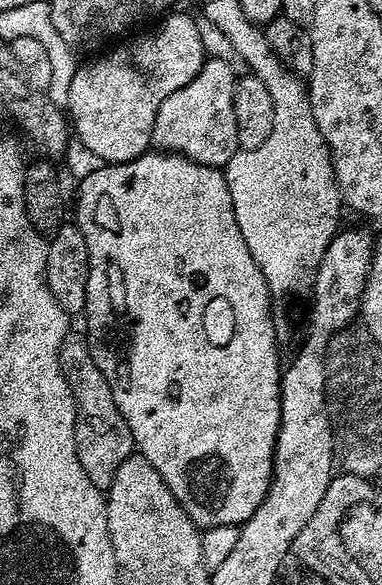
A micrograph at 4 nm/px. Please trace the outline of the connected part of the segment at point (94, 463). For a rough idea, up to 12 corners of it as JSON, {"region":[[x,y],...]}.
{"region":[[82,333],[61,340],[75,401],[77,460],[111,485],[131,429]]}

